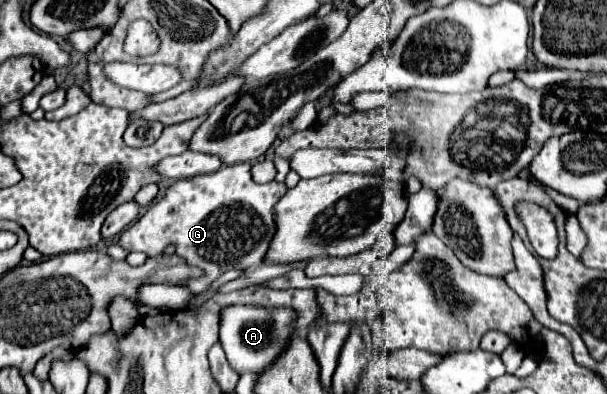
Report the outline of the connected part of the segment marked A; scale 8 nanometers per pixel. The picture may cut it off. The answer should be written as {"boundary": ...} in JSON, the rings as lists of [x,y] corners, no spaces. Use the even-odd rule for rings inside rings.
{"boundary":[[[227,305],[221,311],[221,325],[219,325],[219,343],[227,353],[229,365],[237,373],[255,371],[263,373],[275,357],[279,357],[287,345],[289,337],[293,335],[293,321],[297,319],[297,311],[289,307],[257,307],[257,305]]]}

